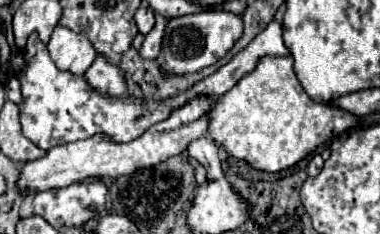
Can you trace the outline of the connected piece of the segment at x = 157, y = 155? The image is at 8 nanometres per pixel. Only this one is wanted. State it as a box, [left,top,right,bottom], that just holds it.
[17,98,213,196]

